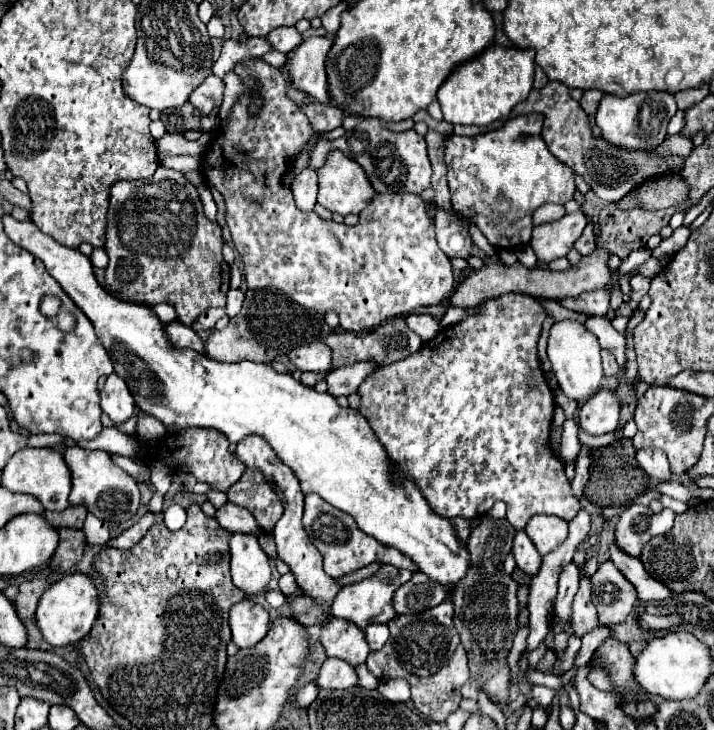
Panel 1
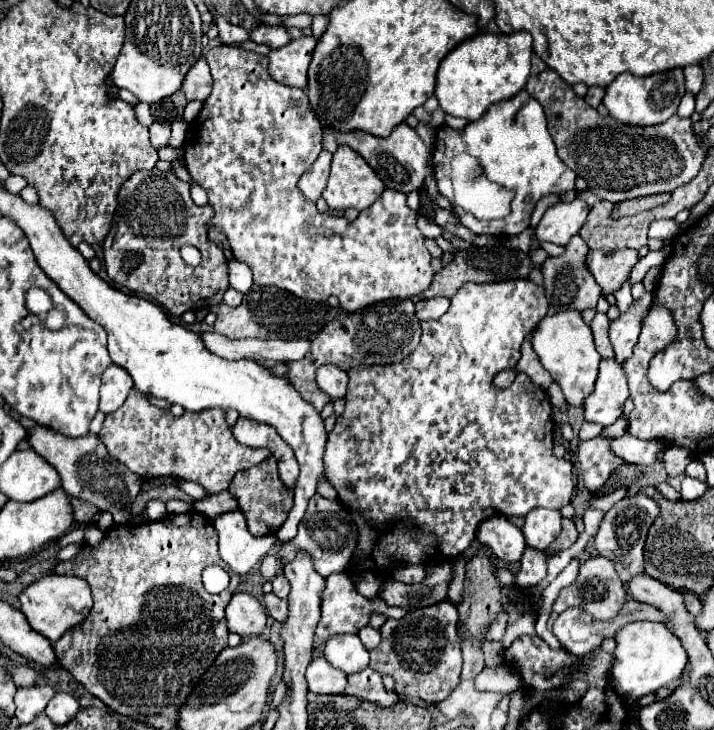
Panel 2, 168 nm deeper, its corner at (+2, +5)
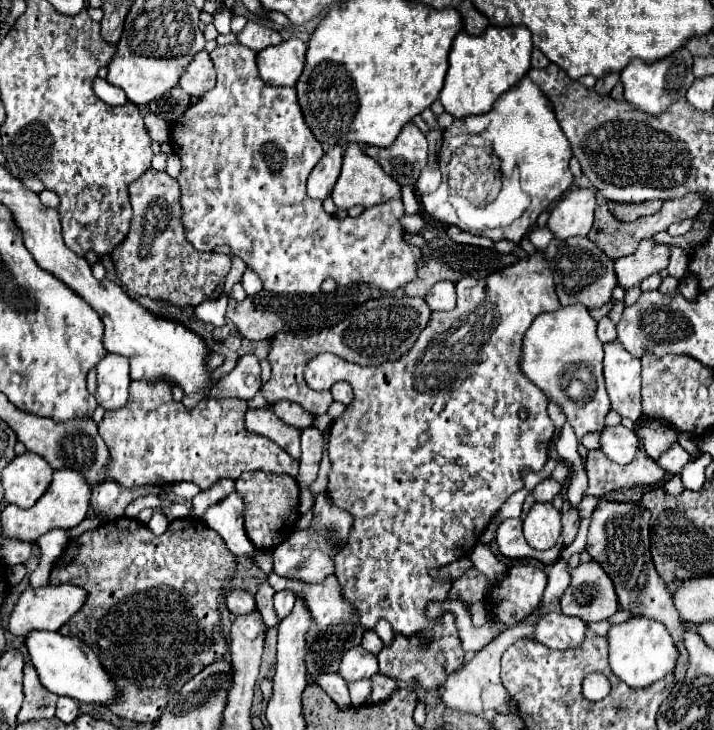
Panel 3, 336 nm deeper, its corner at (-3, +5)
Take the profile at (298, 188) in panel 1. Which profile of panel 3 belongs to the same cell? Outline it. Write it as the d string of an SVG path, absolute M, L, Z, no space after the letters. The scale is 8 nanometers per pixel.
M339 145L329 147L321 157L321 161L315 165L315 169L307 179L307 195L311 199L323 201L325 197L329 197L333 183L337 181L341 171L341 155L343 155L343 147Z

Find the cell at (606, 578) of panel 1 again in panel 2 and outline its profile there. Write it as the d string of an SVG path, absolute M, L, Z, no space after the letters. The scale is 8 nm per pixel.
M598 555L598 557L588 559L584 565L580 565L580 573L578 573L576 581L560 591L560 595L554 603L554 613L558 615L558 613L566 611L568 607L578 607L578 609L590 613L594 619L612 619L622 609L624 601L626 601L626 589L624 589L620 577L616 575L616 571L612 569L612 561Z

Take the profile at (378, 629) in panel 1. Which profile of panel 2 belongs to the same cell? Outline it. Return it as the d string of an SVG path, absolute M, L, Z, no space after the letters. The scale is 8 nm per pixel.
M366 625L364 629L360 629L360 633L358 633L358 637L360 637L360 641L362 641L362 645L368 649L368 651L372 651L378 643L380 643L380 631L376 631L376 629L372 629L370 625Z

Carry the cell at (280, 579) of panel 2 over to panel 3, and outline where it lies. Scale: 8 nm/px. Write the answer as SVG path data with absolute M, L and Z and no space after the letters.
M287 591L275 593L275 611L279 613L279 619L283 619L285 615L289 615L289 611L293 609L293 603L295 603L293 593L287 593Z

